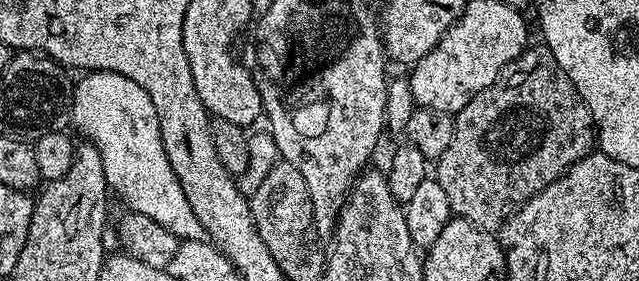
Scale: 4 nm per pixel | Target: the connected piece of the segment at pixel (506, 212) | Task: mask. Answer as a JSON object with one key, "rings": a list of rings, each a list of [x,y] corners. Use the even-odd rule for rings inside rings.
{"rings":[[[547,45],[525,47],[518,58],[498,73],[493,83],[455,112],[454,118],[456,136],[446,153],[435,160],[434,178],[445,191],[453,216],[470,221],[484,231],[495,232],[521,203],[527,203],[539,191],[544,191],[546,185],[561,179],[568,168],[594,147],[590,109],[586,101],[582,101],[578,89],[574,89],[570,77],[566,77],[562,65],[554,61],[554,53],[550,53]]]}

